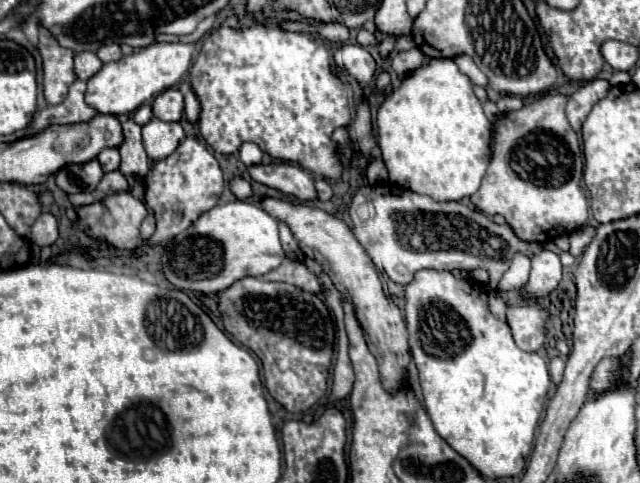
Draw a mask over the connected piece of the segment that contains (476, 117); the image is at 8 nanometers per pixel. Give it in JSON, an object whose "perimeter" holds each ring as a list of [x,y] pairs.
{"perimeter":[[[430,58],[430,62],[426,66],[420,66],[420,70],[416,70],[416,74],[408,74],[408,78],[402,78],[400,80],[400,86],[394,88],[386,100],[380,104],[378,108],[378,116],[376,116],[376,124],[378,124],[378,144],[380,144],[380,150],[382,150],[382,160],[386,164],[386,170],[390,174],[390,182],[402,186],[402,188],[408,188],[412,192],[418,192],[418,194],[426,194],[426,196],[432,196],[434,200],[438,202],[448,202],[448,200],[462,200],[466,196],[472,196],[478,188],[480,188],[480,182],[486,174],[486,168],[488,168],[488,162],[490,162],[490,140],[492,140],[492,124],[490,120],[484,116],[482,112],[482,104],[480,100],[476,98],[474,94],[474,84],[470,82],[470,78],[466,74],[460,72],[458,64],[454,62],[454,58]]]}

